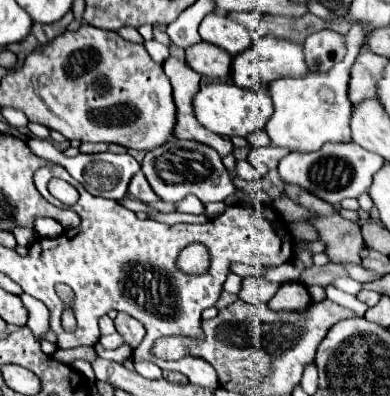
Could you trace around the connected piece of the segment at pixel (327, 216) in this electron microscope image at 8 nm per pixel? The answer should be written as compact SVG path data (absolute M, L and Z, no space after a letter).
M284 184L284 192L294 202L318 212L318 218L310 220L310 224L314 224L316 230L320 232L320 240L328 246L326 254L334 264L342 262L360 264L360 250L364 246L364 240L358 224L344 220L332 208L332 204L316 198L314 194L308 194L308 190L300 190L300 186Z

